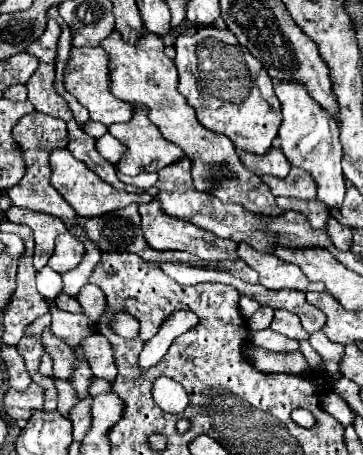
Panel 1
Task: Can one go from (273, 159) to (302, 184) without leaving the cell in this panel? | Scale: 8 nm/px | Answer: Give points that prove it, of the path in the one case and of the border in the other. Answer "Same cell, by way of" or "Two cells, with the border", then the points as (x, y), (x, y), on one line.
Two cells, with the border (259, 175), (272, 175), (277, 176), (279, 179), (284, 179), (288, 175), (288, 172), (290, 171), (291, 167)

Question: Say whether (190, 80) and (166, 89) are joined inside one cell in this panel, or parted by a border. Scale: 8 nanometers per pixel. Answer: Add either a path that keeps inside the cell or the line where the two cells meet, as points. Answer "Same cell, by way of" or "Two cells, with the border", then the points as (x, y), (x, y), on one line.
Two cells, with the border (174, 62), (178, 73), (178, 92), (184, 96), (188, 104), (195, 110), (200, 124), (212, 132), (224, 134), (235, 146)

